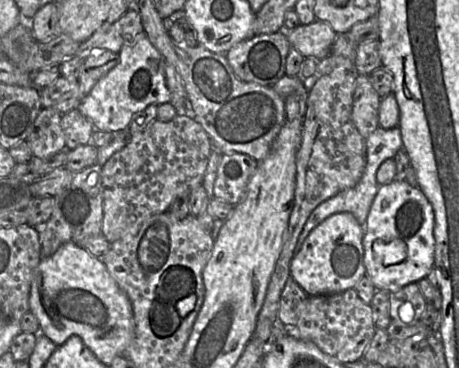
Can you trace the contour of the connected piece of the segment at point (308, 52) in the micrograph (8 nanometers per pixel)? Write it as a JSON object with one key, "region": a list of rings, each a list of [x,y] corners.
{"region":[[[319,19],[307,25],[299,24],[293,29],[283,26],[278,32],[282,32],[291,46],[304,57],[317,60],[321,60],[330,54],[337,36],[328,22]]]}

